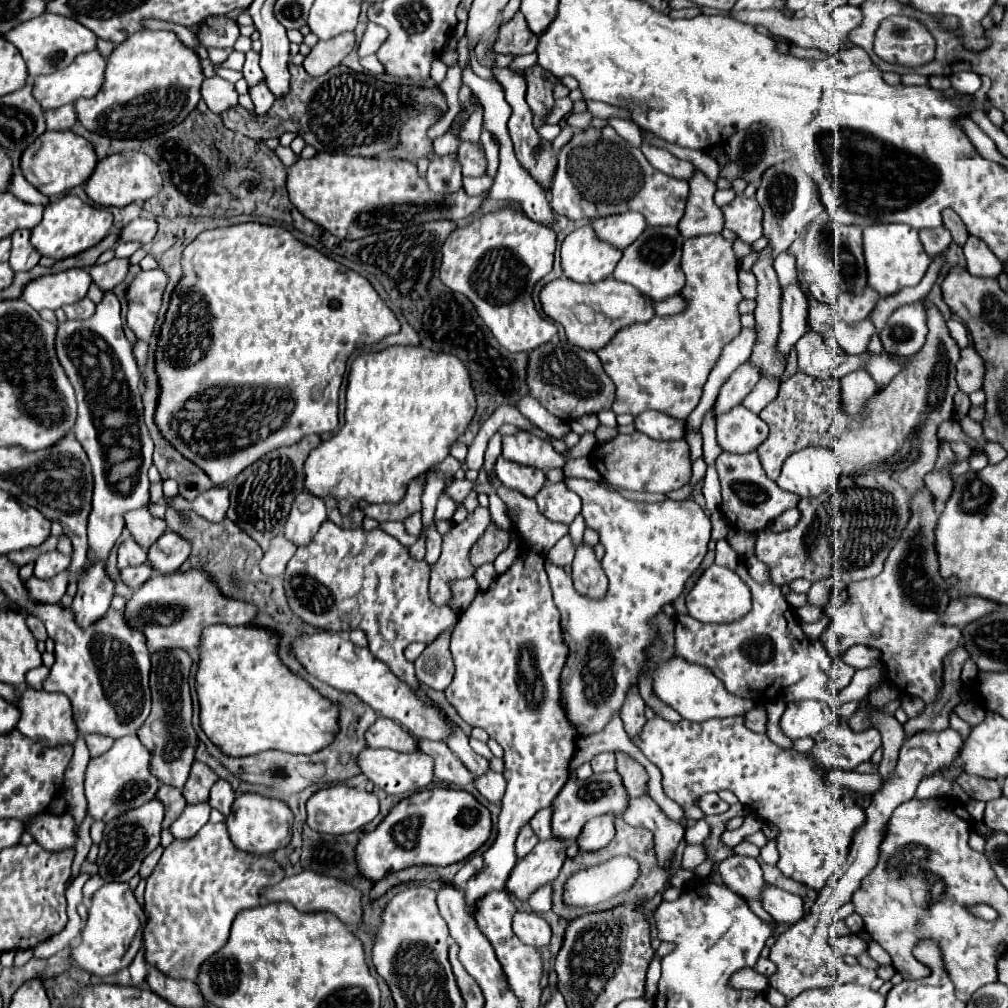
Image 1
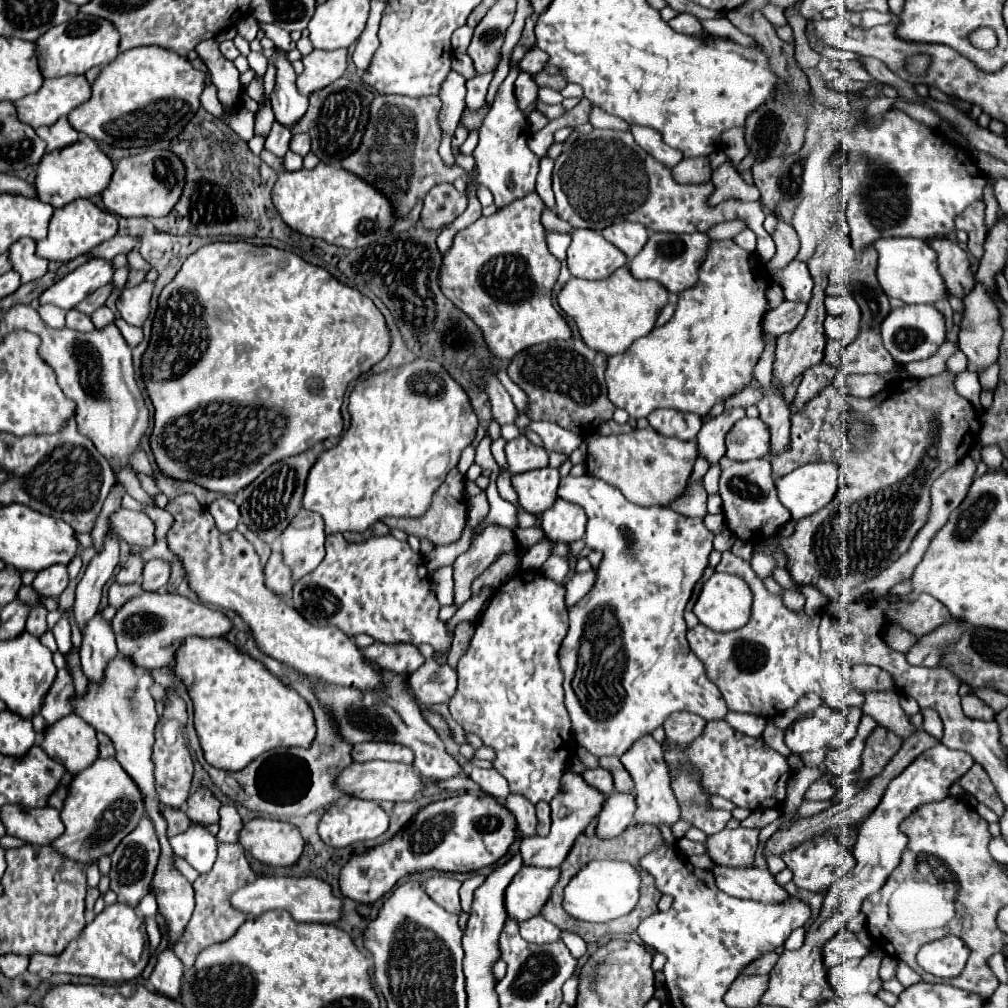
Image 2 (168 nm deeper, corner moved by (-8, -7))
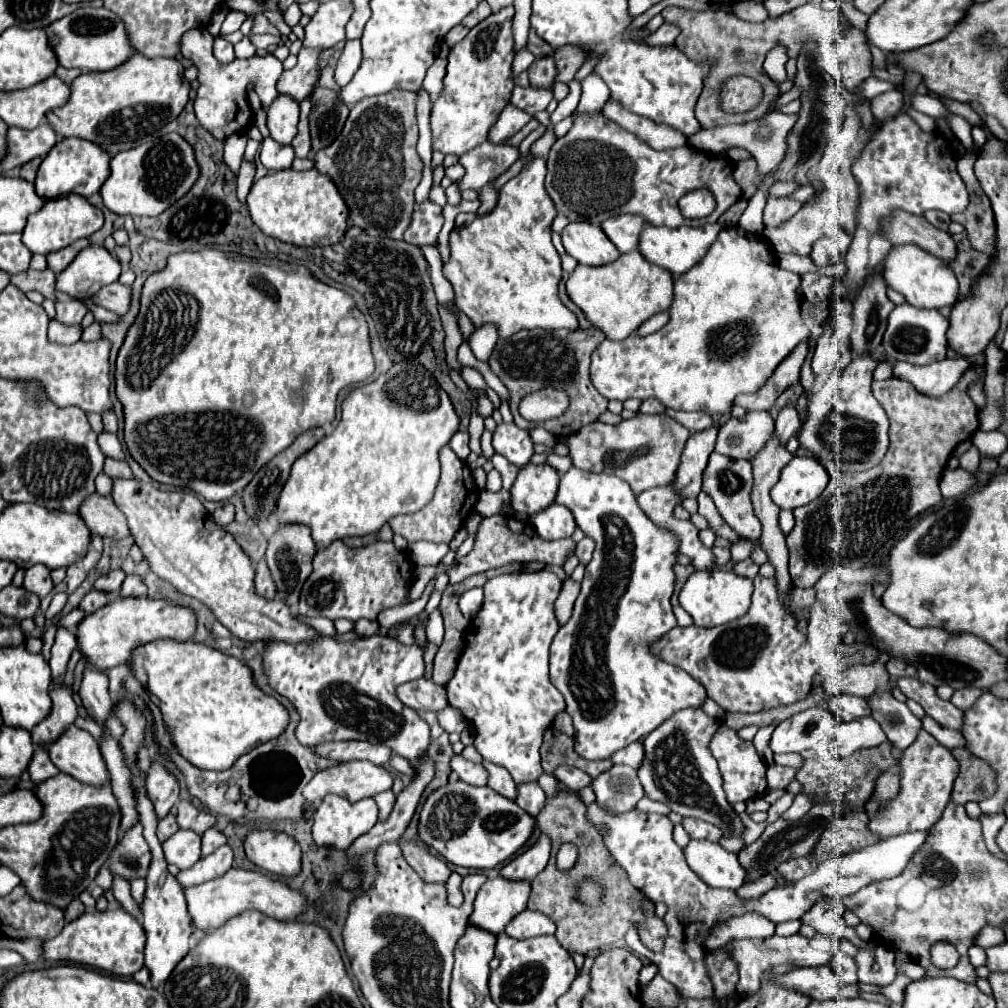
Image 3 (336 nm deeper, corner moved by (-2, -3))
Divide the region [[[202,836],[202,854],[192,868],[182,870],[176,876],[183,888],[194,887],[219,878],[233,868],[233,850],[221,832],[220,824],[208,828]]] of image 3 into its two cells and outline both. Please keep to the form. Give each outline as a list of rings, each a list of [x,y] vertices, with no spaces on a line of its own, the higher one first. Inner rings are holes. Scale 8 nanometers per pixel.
[[[220,824],[208,828],[202,836],[202,854],[201,857],[209,856],[218,847],[227,844],[227,838],[224,833],[221,832]]]
[[[227,843],[218,847],[209,856],[201,857],[192,868],[182,870],[176,876],[183,888],[194,887],[219,878],[233,868],[233,850]]]

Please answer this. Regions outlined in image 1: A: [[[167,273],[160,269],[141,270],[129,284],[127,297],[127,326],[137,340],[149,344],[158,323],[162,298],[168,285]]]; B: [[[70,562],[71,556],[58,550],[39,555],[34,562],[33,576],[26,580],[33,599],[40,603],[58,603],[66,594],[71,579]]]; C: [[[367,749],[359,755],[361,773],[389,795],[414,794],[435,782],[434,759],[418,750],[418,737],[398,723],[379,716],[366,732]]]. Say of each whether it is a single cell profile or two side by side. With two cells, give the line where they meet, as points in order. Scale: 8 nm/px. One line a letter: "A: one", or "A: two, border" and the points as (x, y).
A: one
B: two, border (67, 569), (49, 578), (32, 576)
C: two, border (367, 747), (385, 747), (404, 752), (419, 750)

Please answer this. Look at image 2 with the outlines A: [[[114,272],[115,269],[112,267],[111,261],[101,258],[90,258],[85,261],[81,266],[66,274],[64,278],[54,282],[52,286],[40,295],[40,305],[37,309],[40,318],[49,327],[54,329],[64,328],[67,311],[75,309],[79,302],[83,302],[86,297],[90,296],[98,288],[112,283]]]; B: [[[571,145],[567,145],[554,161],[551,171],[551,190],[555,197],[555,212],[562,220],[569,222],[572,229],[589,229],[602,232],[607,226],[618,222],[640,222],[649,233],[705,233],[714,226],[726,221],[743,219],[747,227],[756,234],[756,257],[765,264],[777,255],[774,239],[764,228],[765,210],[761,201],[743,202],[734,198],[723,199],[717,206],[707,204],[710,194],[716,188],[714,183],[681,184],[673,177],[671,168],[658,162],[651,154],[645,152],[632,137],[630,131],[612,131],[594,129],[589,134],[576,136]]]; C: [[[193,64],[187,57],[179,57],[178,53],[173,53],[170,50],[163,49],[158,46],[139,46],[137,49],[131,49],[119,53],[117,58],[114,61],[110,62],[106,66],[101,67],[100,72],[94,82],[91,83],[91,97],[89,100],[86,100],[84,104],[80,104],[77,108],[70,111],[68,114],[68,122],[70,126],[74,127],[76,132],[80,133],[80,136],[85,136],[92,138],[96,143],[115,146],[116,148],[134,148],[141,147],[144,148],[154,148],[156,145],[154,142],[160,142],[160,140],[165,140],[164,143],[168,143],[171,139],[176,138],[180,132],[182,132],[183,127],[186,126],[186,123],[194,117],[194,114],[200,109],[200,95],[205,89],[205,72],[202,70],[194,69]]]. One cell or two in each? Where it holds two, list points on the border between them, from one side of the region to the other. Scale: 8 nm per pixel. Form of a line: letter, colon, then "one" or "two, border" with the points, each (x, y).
A: two, border (40, 305), (42, 303), (50, 303), (62, 307), (66, 311)
B: one
C: one

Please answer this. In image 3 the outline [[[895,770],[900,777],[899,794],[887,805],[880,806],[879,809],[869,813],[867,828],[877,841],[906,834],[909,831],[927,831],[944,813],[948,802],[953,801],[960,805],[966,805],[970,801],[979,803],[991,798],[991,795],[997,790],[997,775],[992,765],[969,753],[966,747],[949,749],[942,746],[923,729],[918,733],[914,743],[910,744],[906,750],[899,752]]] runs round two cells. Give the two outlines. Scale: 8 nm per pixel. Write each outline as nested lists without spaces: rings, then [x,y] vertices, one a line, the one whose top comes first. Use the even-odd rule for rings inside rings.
[[[921,729],[916,741],[899,752],[896,773],[900,777],[899,794],[879,809],[869,813],[868,831],[877,841],[888,839],[909,831],[927,831],[944,813],[954,781],[960,770],[960,762],[952,755],[952,749],[942,746]]]
[[[966,747],[952,749],[952,755],[960,762],[960,770],[954,781],[951,801],[960,805],[966,805],[967,802],[970,801],[979,803],[982,802],[982,800],[991,798],[991,795],[996,793],[997,775],[992,765],[989,765],[989,763],[982,760],[982,758],[978,758],[974,756],[974,754],[969,753]]]

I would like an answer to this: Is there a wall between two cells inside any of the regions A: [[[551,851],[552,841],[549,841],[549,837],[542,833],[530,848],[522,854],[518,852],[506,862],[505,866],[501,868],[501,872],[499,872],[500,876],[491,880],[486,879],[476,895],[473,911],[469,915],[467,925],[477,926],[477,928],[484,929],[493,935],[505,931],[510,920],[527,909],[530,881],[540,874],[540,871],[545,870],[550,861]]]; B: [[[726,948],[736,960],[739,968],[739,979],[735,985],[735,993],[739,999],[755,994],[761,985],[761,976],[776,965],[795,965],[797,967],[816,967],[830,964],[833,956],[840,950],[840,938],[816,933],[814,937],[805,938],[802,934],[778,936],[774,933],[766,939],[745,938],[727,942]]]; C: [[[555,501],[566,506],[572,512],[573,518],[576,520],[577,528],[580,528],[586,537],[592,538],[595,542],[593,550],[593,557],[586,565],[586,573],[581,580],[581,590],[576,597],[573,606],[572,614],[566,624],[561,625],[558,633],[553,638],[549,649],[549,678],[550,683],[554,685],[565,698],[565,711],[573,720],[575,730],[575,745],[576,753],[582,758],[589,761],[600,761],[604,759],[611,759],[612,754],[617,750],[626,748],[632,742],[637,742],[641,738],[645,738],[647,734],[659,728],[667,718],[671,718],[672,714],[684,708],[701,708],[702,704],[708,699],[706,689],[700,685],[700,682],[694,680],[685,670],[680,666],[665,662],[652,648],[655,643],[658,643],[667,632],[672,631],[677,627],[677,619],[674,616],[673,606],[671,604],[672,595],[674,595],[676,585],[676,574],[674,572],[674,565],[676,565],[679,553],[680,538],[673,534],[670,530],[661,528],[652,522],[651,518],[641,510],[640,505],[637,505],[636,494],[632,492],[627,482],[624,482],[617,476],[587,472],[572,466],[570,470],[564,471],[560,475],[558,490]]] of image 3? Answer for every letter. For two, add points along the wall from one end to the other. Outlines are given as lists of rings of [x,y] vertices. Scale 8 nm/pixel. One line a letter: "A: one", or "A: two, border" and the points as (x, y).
A: two, border (500, 875), (513, 880), (527, 880), (529, 882)
B: one
C: one

